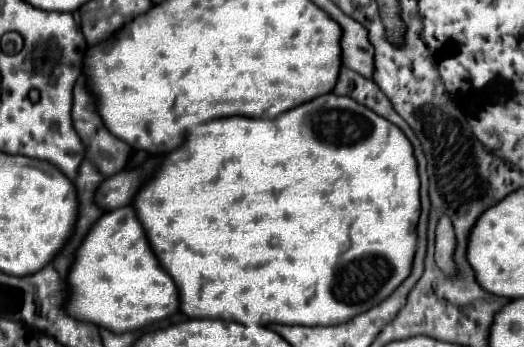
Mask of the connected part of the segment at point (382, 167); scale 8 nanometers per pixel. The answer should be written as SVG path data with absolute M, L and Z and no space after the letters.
M332 93L316 97L276 119L224 117L196 125L188 133L184 145L164 157L160 167L154 171L154 177L148 179L140 195L132 201L132 207L146 229L156 257L162 257L162 267L178 285L180 309L188 317L212 317L238 321L242 325L336 325L370 311L392 295L410 275L418 247L418 219L422 213L418 163L406 135L394 123L388 123L388 119L368 111L368 107L356 103L354 99Z

